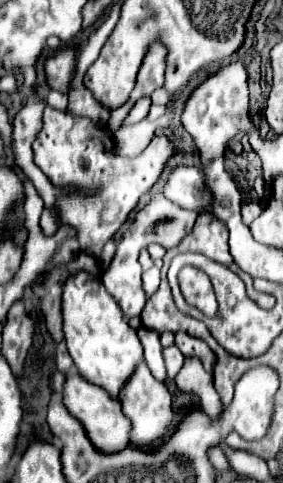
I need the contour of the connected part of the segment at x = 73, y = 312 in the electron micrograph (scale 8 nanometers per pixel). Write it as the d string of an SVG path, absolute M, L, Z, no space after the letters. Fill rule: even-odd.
M86 271L76 273L64 283L62 315L66 345L80 377L118 399L140 361L144 361L144 349L136 329L128 325L128 319L122 315L118 303L114 303L114 297L104 289L100 279Z

